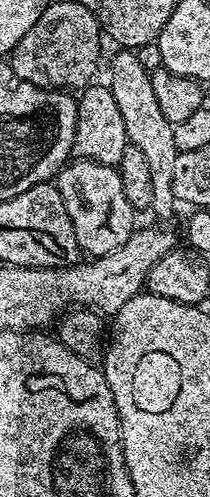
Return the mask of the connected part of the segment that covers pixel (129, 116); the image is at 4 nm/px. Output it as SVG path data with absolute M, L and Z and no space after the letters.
M119 48L109 58L110 78L108 84L116 104L120 106L120 116L124 119L124 131L127 142L140 147L140 152L148 158L148 167L152 171L152 203L150 209L158 217L170 217L176 208L172 191L172 171L176 168L179 151L176 147L174 124L160 112L156 95L152 91L151 70L140 63L137 52Z

